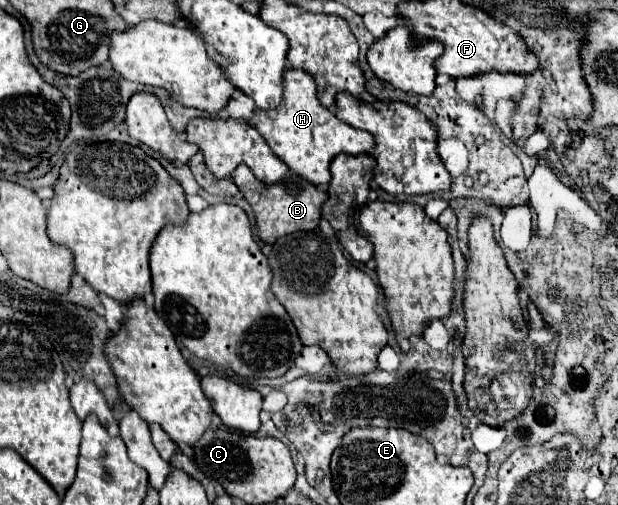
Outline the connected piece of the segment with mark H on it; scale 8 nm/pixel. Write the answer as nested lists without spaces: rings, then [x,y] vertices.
[[[287,68],[283,74],[281,104],[273,110],[257,108],[255,114],[247,120],[247,124],[253,126],[265,138],[265,142],[269,144],[269,148],[275,152],[277,158],[281,158],[293,172],[313,182],[315,186],[329,184],[331,180],[329,164],[337,154],[341,152],[363,154],[363,152],[371,152],[373,148],[371,134],[347,126],[345,122],[337,120],[335,114],[323,108],[317,100],[317,90],[311,74],[305,74],[303,70],[295,70],[295,68]]]

